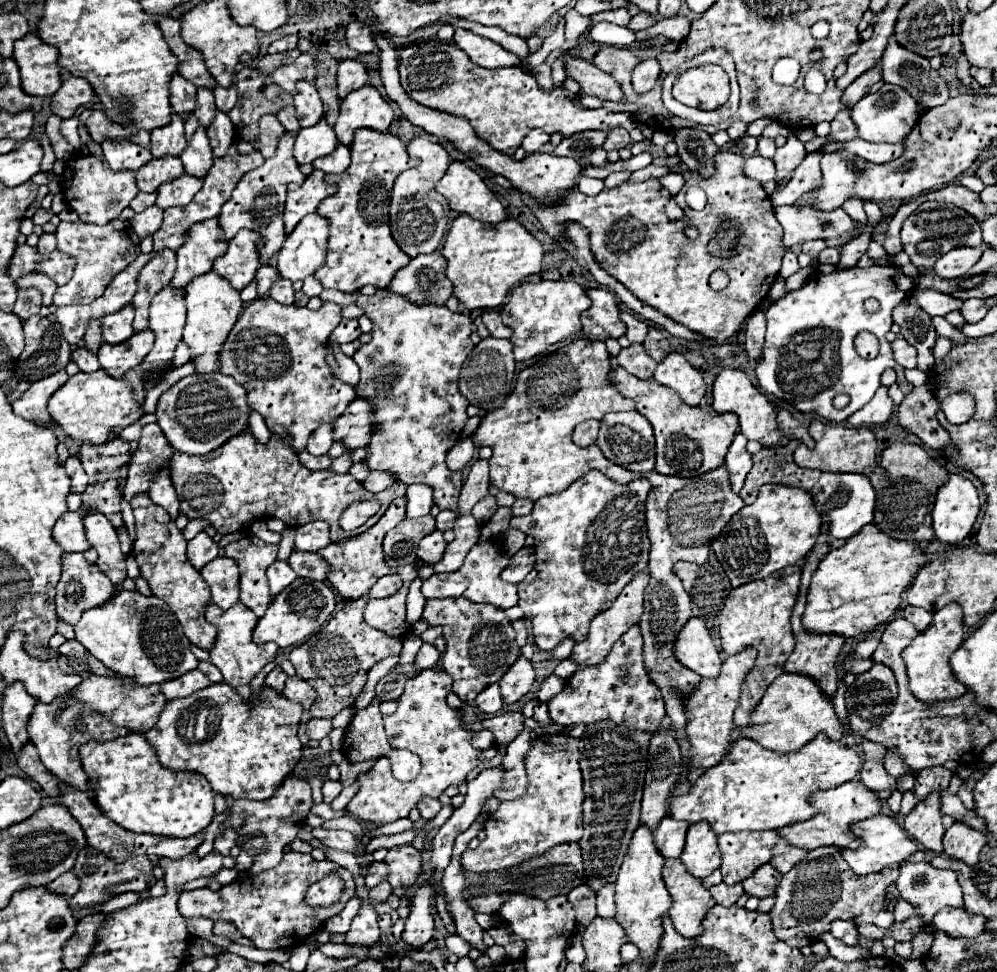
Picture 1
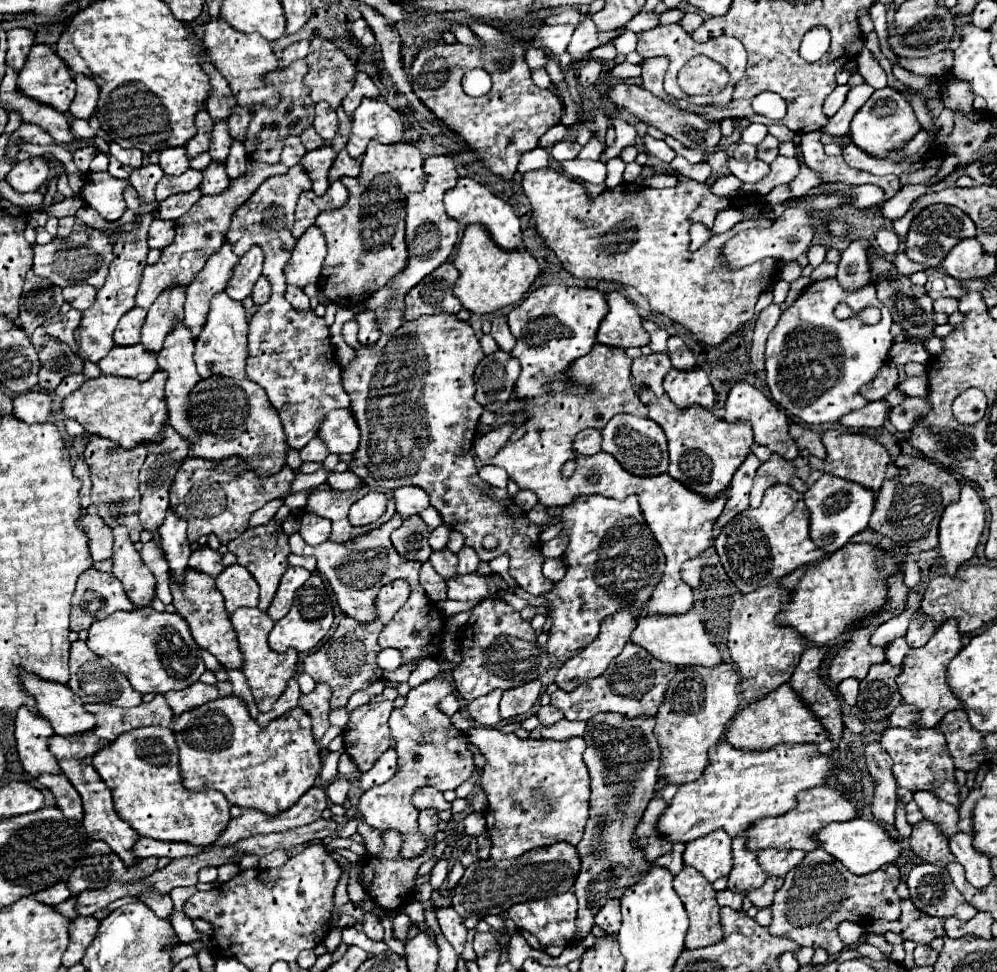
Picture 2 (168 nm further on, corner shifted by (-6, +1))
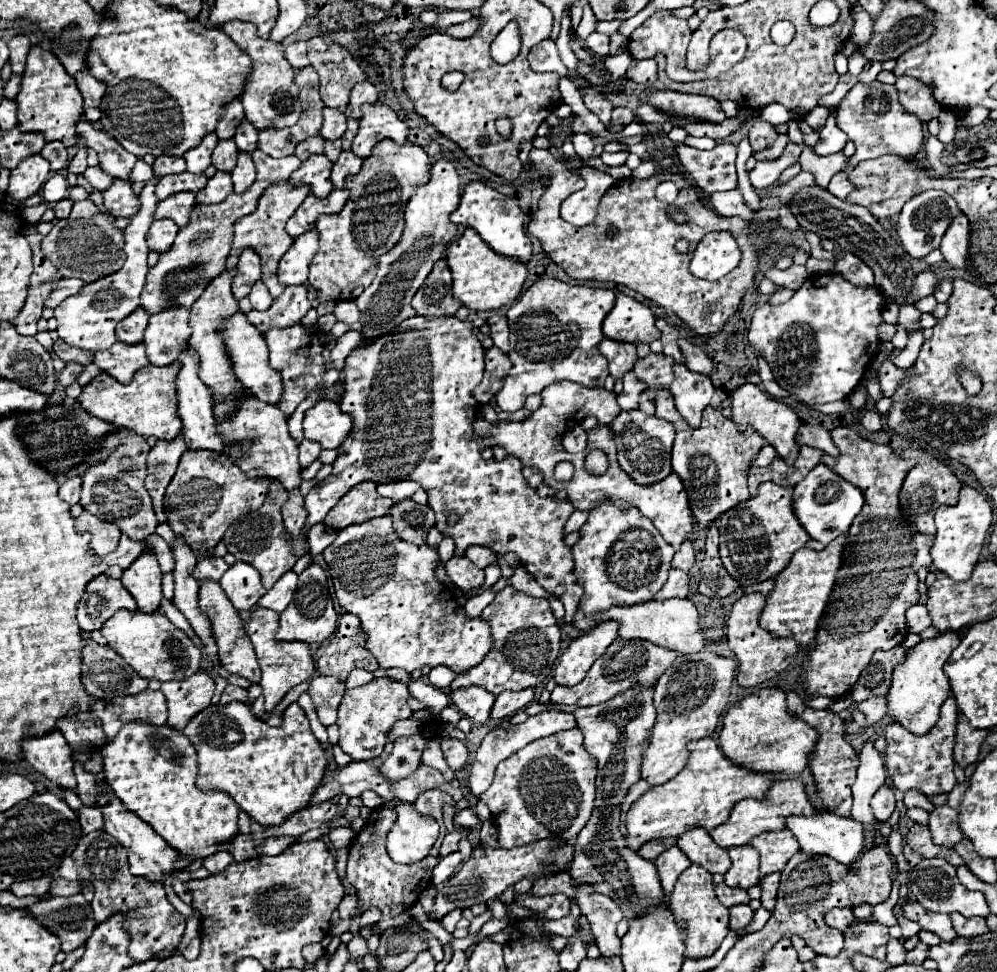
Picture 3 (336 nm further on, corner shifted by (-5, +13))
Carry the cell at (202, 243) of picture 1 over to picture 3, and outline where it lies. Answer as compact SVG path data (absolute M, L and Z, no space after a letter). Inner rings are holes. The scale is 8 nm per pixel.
M228 269L222 271L222 275L218 275L218 279L214 279L214 283L210 283L210 287L206 287L206 291L194 301L194 307L190 307L190 329L192 329L192 337L190 337L190 347L196 349L198 357L200 357L200 379L212 389L212 393L216 395L216 399L226 399L230 393L236 393L242 385L238 383L236 375L232 373L232 365L230 359L226 355L224 343L218 335L218 329L222 327L222 319L230 317L232 313L238 311L238 301L232 297L230 291L230 283L236 275L236 269Z

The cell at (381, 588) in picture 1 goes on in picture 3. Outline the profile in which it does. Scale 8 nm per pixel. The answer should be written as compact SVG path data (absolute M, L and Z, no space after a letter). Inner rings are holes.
M350 613L340 615L334 635L320 643L314 661L320 675L334 675L340 681L346 681L356 667L366 671L378 669L378 661L366 651L366 631L362 631L360 619Z

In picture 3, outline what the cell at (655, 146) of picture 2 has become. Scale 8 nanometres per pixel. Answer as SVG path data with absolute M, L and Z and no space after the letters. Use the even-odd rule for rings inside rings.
M674 143L674 151L692 181L706 193L736 189L734 143L720 143L712 151L700 151L684 143Z

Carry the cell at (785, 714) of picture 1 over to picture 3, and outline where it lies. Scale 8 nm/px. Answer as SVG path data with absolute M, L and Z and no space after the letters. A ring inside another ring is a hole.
M764 687L726 711L718 741L724 755L738 765L754 771L792 775L800 773L808 765L808 757L818 741L818 731L814 731L808 723L802 723L796 715L788 713L786 693L780 687Z

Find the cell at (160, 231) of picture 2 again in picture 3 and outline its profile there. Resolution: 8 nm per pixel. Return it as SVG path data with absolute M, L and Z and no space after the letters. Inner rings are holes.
M156 219L150 229L148 229L148 235L146 235L146 241L148 241L148 247L152 251L168 251L170 245L174 243L174 237L178 233L178 227L176 223L170 223L170 219Z

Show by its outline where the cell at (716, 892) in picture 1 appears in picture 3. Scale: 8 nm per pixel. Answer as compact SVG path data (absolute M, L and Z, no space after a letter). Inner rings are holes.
M718 883L716 885L716 895L720 899L720 903L724 907L732 907L732 905L738 905L738 903L748 903L750 897L744 889L740 887L726 887L726 883Z

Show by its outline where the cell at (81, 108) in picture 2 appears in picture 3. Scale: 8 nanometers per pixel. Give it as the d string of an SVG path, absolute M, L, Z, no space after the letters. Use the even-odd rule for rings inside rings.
M78 71L78 75L74 75L76 83L78 83L78 89L84 97L84 109L88 107L100 107L100 99L106 91L106 85L98 79L94 79L88 71Z

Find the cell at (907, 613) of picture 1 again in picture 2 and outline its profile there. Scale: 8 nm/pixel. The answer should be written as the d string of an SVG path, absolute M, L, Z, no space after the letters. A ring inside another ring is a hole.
M925 615L925 623L911 621L905 639L909 647L923 647L923 643L927 643L933 633L935 633L935 623Z

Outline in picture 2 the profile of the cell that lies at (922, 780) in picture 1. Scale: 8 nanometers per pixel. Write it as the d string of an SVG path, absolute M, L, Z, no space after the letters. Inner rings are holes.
M929 791L915 793L915 803L919 805L919 809L925 815L925 819L939 827L941 835L951 839L951 837L955 837L959 833L959 827L957 827L959 811L957 811L957 807L943 803L935 795L931 795Z

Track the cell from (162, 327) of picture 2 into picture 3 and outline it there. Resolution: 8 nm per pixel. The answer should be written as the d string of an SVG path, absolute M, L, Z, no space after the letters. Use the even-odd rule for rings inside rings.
M166 307L166 311L150 315L150 323L144 331L148 361L158 367L176 361L182 345L188 339L190 339L190 327L188 327L186 307Z

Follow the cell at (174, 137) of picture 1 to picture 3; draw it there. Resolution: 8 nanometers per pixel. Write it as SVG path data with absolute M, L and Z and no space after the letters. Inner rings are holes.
M158 155L152 167L154 167L154 173L156 173L158 177L186 171L184 159L182 159L182 157L174 157L174 155Z

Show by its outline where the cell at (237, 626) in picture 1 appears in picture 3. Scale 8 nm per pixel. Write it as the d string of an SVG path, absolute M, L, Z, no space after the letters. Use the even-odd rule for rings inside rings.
M254 605L248 619L244 621L246 635L250 637L250 641L254 645L254 651L256 651L260 669L262 669L260 687L262 687L262 695L266 699L266 703L264 703L266 711L272 711L278 705L278 701L286 695L286 691L290 691L300 681L312 679L312 675L314 675L314 659L312 659L310 647L306 643L302 643L302 641L300 643L284 643L284 641L274 639L274 631L278 629L278 617L280 615L276 611Z

